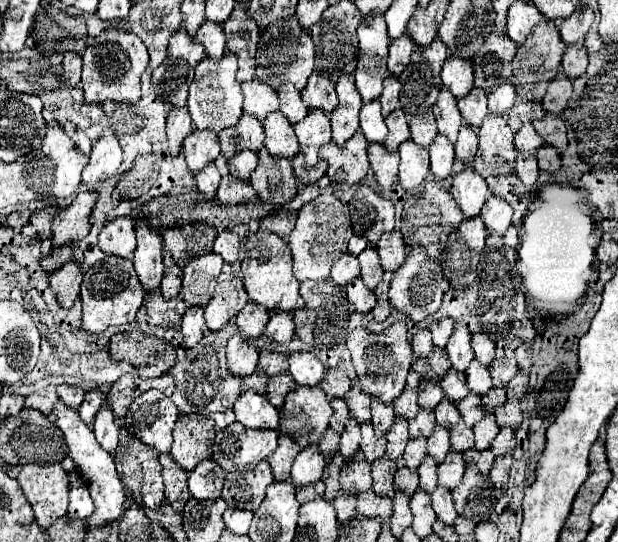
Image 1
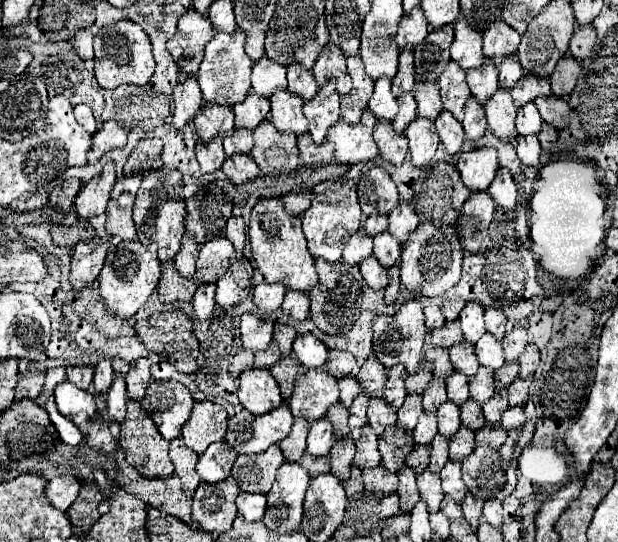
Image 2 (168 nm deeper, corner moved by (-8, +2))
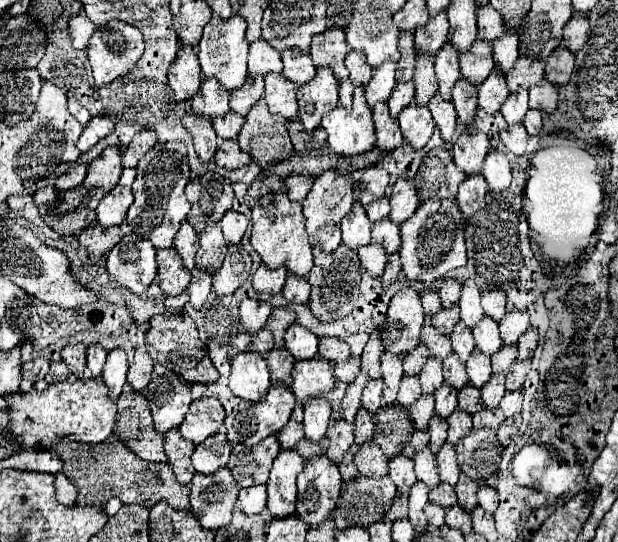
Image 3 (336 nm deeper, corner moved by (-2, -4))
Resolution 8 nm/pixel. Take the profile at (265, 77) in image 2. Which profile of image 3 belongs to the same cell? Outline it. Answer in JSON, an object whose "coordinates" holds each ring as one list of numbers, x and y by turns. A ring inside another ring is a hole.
{"coordinates":[[263,39,251,43,249,47,249,75,251,77,281,73,281,69,283,69,283,61,271,45,267,45]]}

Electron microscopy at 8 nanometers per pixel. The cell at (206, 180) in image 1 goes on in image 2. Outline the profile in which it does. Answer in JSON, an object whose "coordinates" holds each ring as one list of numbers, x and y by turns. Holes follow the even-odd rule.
{"coordinates":[[215,137,211,143,197,143,195,155,199,161,199,171,217,171,225,161,225,153,221,147,221,137]]}

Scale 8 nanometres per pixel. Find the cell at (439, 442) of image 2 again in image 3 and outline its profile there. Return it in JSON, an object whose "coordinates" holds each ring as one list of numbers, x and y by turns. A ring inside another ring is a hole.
{"coordinates":[[435,415,435,417,429,421,429,427,427,427,427,431,429,431,429,435,431,435,429,449,431,449,433,453,437,453,437,451,443,447,445,439,447,439,447,423,445,423,443,419,439,421,439,417]]}

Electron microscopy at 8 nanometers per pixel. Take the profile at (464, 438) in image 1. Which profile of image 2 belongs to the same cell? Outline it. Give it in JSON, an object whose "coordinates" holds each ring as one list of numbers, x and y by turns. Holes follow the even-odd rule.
{"coordinates":[[471,397,461,405,461,423,473,431,481,429,481,425,485,423,485,417,483,417,483,409,477,401,473,401]]}

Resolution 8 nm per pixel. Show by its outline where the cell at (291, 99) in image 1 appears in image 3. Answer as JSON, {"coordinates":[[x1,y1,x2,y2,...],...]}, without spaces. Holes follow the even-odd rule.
{"coordinates":[[287,49,281,53,283,59,283,77,295,83,297,87,307,85,315,77,315,67,309,55,301,55,297,49]]}

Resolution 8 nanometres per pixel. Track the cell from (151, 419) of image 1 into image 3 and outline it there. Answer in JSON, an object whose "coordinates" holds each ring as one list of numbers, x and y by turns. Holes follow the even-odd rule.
{"coordinates":[[175,373,153,377,143,395,149,401,155,431,161,435,183,423,183,417,193,401,187,383]]}

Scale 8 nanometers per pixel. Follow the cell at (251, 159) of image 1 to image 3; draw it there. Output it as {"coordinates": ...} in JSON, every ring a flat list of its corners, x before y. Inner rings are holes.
{"coordinates":[[227,113,227,117,217,117,213,121,213,127,217,131,217,137,221,141,229,141,229,139,237,139,239,131,243,127,243,117,237,113]]}

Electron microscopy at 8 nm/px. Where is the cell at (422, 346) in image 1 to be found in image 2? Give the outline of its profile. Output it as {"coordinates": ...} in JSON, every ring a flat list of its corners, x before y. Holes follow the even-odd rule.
{"coordinates":[[427,305,425,307,425,325,429,331,435,331,445,325,445,315,439,305]]}

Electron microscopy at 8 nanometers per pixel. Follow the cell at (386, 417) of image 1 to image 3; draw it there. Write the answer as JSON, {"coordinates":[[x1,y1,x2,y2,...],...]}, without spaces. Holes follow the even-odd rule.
{"coordinates":[[385,353,381,357,381,373,383,373,383,399,387,405,393,405,397,399,397,389,399,383,403,379,403,367,401,367,401,359,395,355]]}

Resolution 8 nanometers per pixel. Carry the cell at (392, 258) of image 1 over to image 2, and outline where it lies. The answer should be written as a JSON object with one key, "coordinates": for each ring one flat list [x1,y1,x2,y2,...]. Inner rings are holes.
{"coordinates":[[399,201,399,205,389,213,389,233,401,243,411,235,411,231,415,231,417,225,419,225,419,217,413,205,407,201]]}

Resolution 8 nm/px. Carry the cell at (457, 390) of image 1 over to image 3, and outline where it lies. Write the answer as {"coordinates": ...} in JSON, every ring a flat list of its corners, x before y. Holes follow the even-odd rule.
{"coordinates":[[457,323,451,333,451,345,453,345,453,351,459,355,459,359,467,361,467,357,471,355,473,347,475,347,471,329,467,329,467,325,463,325,463,323]]}

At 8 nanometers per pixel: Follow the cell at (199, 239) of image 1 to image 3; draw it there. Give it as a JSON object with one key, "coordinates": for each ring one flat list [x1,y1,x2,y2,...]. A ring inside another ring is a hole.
{"coordinates":[[205,173,187,183,185,197,191,203,187,221,197,233,203,233,207,225,219,223,225,211,231,209,233,189,219,173]]}

